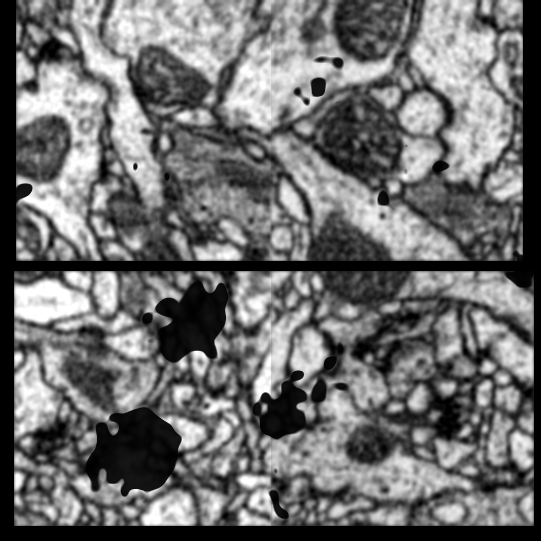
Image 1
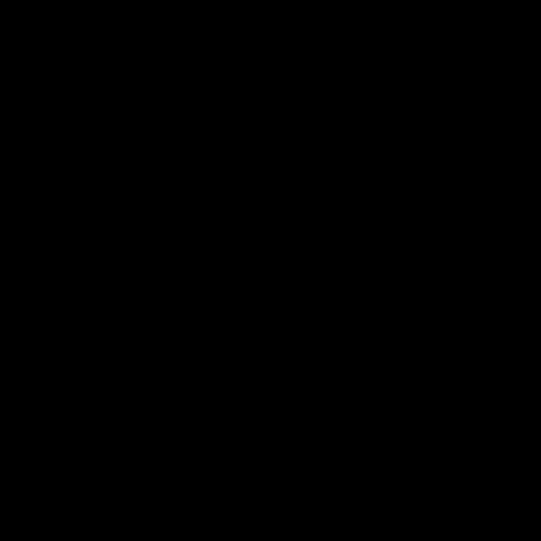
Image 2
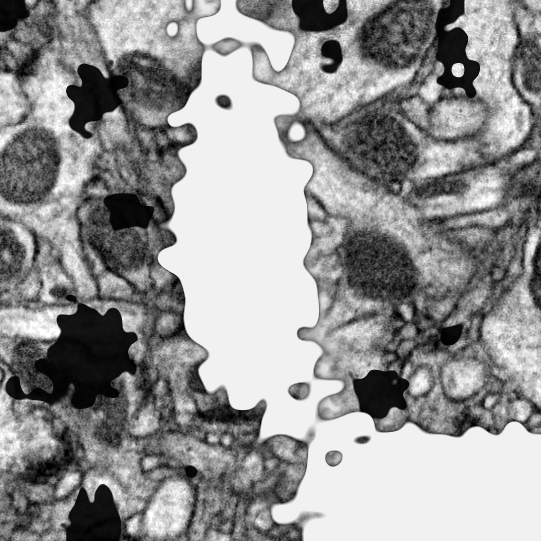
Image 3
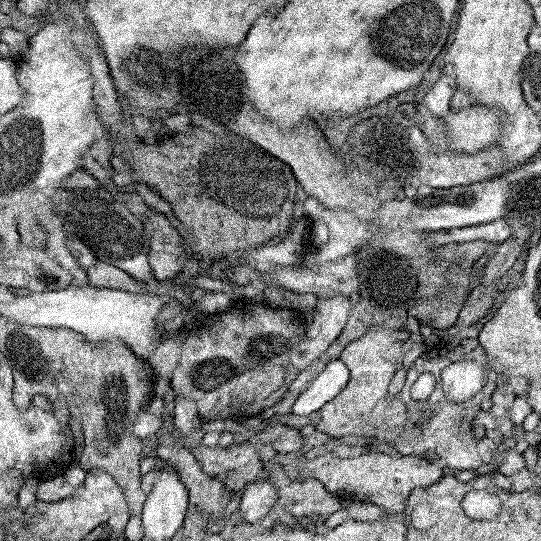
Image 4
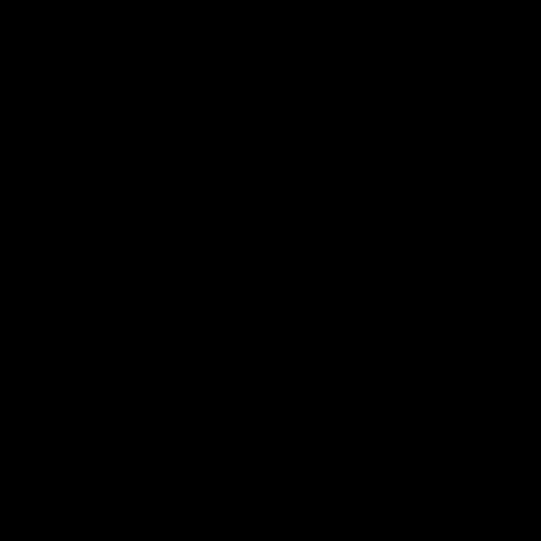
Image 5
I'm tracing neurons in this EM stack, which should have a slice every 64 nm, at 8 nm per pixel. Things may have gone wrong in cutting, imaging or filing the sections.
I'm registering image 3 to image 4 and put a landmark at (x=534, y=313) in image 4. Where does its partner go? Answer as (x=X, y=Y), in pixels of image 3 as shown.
(x=534, y=303)

